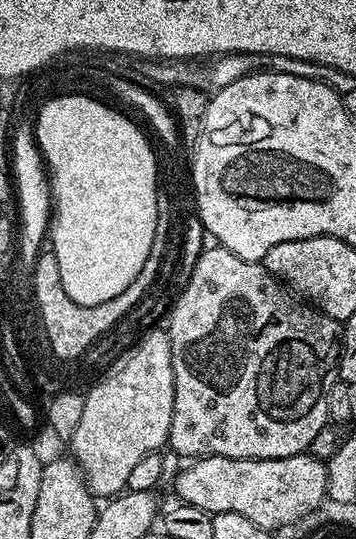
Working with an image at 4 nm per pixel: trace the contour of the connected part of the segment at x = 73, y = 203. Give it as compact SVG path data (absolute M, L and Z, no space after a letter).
M60 94L47 97L40 103L36 111L36 143L44 155L44 164L51 175L51 199L55 209L51 214L51 236L53 242L51 249L55 252L55 260L59 260L59 280L63 284L63 292L75 300L75 304L84 306L98 306L107 300L115 300L139 276L143 264L147 261L147 252L151 252L152 241L155 240L156 220L157 220L157 189L158 189L158 155L153 155L153 150L149 147L149 142L145 139L145 134L129 118L124 118L117 110L112 110L109 106L104 106L101 102L96 102L96 97L87 94Z

